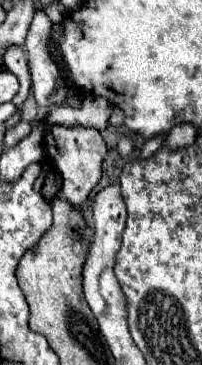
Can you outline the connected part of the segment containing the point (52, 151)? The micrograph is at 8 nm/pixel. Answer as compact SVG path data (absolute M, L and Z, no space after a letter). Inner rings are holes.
M53 125L45 133L45 149L47 149L47 155L53 159L53 165L55 165L55 169L59 171L59 175L63 179L61 195L71 205L83 203L89 197L91 189L99 183L101 163L103 163L103 157L107 153L105 141L101 139L99 131L91 129L91 127L61 127L61 125Z

